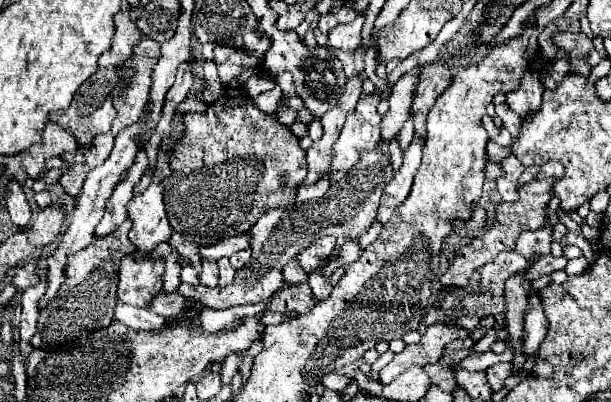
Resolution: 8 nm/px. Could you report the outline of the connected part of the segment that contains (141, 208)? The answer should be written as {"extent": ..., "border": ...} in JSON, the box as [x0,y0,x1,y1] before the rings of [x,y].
{"extent":[128,137,172,259],"border":[[[166,137],[162,141],[158,161],[156,161],[156,167],[154,167],[154,177],[152,177],[152,183],[148,185],[148,189],[144,193],[140,193],[140,195],[134,195],[134,199],[128,203],[128,217],[132,219],[132,229],[130,229],[128,237],[138,249],[136,259],[150,259],[150,251],[172,237],[172,227],[168,223],[168,217],[166,217],[166,211],[164,211],[164,201],[162,201],[162,189],[164,187],[160,187],[160,181],[170,171],[170,163],[168,163],[168,155],[166,155],[166,149],[168,149],[170,143],[172,143],[170,137]]]}

